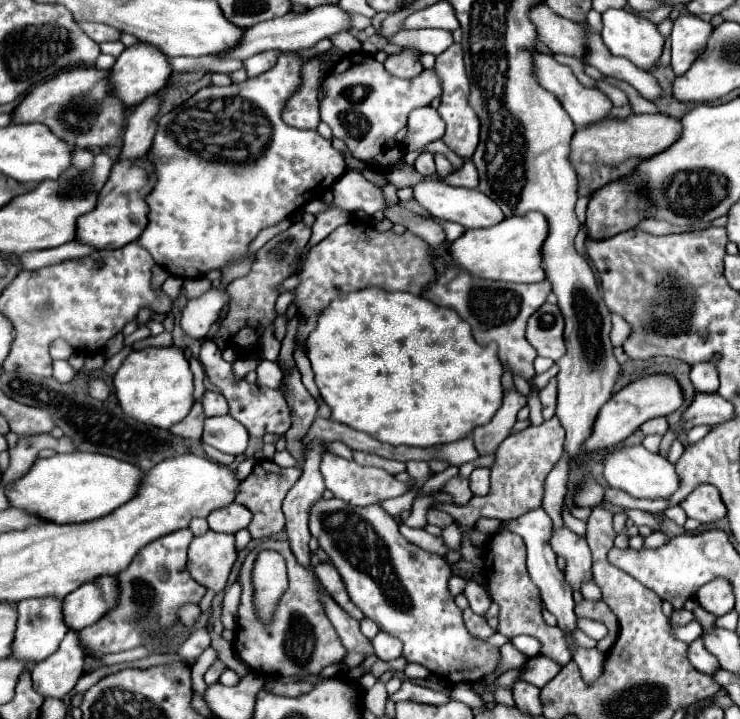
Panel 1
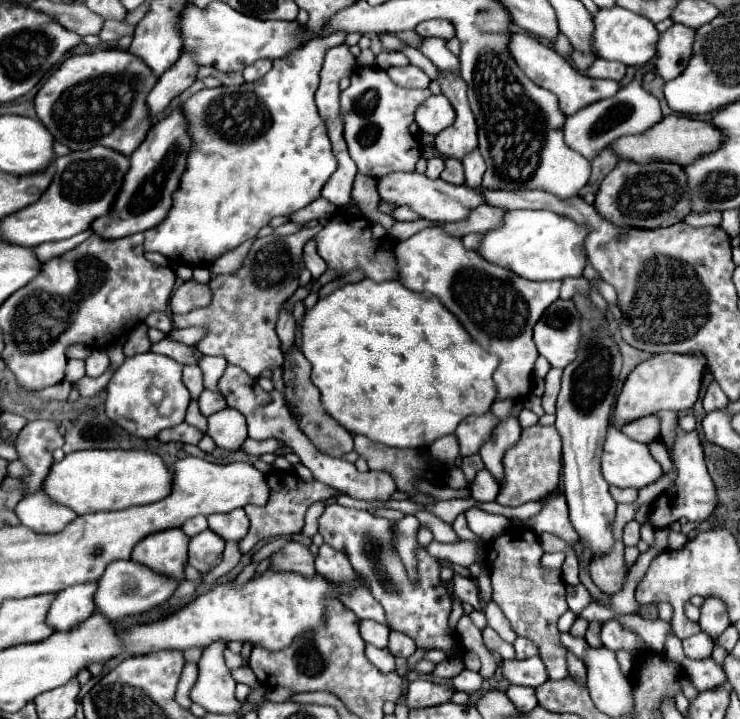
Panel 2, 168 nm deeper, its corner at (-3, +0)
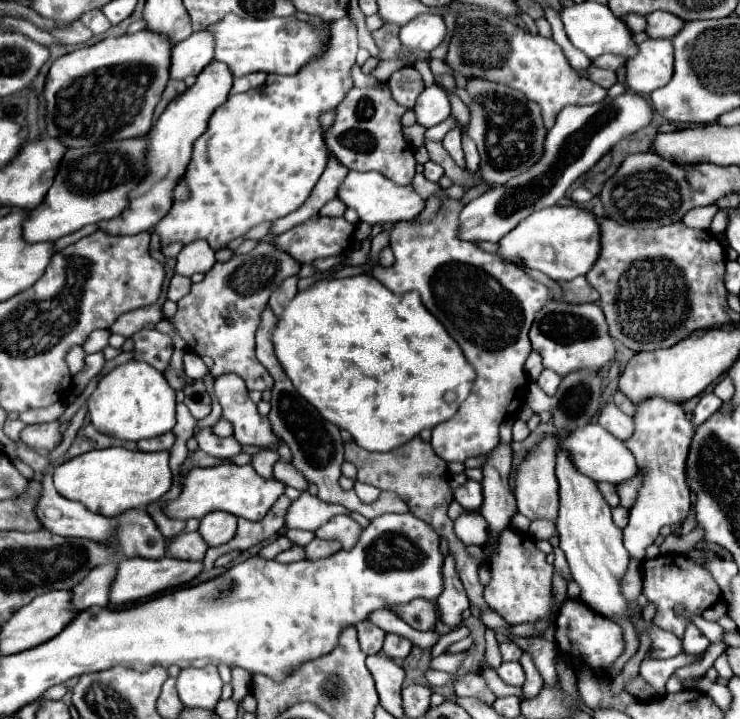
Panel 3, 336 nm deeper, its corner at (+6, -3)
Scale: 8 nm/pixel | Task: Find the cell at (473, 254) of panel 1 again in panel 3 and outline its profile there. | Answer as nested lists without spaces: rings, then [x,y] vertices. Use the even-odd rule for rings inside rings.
[[[573,205],[573,207],[549,207],[537,211],[521,221],[509,235],[499,241],[499,255],[511,263],[521,263],[531,269],[539,269],[555,281],[569,281],[587,271],[597,261],[601,251],[599,223],[593,211]]]

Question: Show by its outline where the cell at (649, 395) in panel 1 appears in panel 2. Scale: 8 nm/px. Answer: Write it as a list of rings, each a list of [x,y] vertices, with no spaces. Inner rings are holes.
[[[656,354],[650,360],[638,364],[632,374],[626,378],[624,388],[616,400],[612,422],[614,428],[626,426],[626,422],[634,422],[644,416],[652,416],[660,410],[690,410],[698,400],[700,378],[704,372],[702,356],[684,356],[684,354]]]

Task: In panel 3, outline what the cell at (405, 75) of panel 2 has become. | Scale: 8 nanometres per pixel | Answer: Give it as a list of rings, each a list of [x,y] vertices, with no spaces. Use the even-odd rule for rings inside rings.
[[[403,67],[399,71],[395,71],[391,75],[391,79],[387,81],[391,95],[397,103],[401,103],[401,107],[405,109],[413,109],[415,101],[419,97],[419,93],[423,91],[423,79],[419,75],[419,71],[415,67]]]

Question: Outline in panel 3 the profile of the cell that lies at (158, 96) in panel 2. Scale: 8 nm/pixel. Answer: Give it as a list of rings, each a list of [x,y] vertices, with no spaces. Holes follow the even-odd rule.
[[[211,31],[193,33],[189,39],[177,43],[171,55],[171,79],[185,79],[199,75],[205,65],[213,61],[215,43]]]

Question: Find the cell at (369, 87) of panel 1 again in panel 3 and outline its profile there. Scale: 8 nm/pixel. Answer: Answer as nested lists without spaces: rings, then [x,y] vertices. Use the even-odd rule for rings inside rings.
[[[353,87],[335,111],[335,121],[325,133],[331,155],[355,171],[379,171],[399,185],[409,185],[415,177],[415,157],[401,133],[401,115],[407,109],[397,105],[389,89],[357,89]]]

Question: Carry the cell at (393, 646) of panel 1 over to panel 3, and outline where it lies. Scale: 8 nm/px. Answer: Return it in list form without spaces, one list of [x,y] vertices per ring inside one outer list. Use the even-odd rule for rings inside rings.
[[[385,635],[385,645],[383,645],[383,653],[391,659],[405,659],[409,653],[411,653],[411,647],[413,643],[409,643],[409,639],[401,637],[401,635]]]

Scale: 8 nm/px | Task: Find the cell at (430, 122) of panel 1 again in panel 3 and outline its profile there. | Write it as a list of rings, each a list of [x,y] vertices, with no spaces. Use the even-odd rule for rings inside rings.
[[[439,83],[425,87],[417,97],[417,105],[413,111],[417,115],[417,123],[423,127],[433,127],[441,123],[451,115],[451,103],[447,91]]]

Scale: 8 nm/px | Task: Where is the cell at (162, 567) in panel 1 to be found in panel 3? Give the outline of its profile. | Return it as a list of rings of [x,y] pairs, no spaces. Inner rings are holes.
[[[127,511],[115,517],[117,539],[127,557],[161,559],[165,555],[165,539],[147,511]]]

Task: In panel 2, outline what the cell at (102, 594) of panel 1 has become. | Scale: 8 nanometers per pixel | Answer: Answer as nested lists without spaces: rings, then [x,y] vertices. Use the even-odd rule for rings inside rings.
[[[118,560],[118,562],[110,564],[110,568],[106,568],[106,572],[102,574],[102,580],[98,580],[98,588],[94,592],[94,604],[96,604],[98,614],[102,614],[110,622],[114,622],[114,620],[142,614],[142,612],[166,602],[174,590],[176,590],[176,584],[170,582],[166,576],[160,576],[132,560]]]

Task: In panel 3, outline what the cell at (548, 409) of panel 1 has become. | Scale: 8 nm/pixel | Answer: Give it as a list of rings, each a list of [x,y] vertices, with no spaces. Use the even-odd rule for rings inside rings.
[[[543,369],[543,373],[537,377],[535,381],[547,395],[555,395],[557,393],[557,387],[561,383],[561,375],[557,375],[555,371],[549,371],[549,369]]]

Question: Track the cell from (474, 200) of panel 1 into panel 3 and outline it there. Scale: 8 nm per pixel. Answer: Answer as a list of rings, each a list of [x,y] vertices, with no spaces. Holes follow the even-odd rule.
[[[349,171],[345,181],[341,183],[339,191],[337,191],[337,197],[351,209],[357,211],[359,215],[359,221],[365,221],[369,225],[375,225],[375,223],[387,223],[387,221],[403,221],[403,219],[413,219],[417,217],[425,203],[423,199],[413,191],[411,185],[395,185],[393,181],[385,179],[381,173],[377,171],[367,171],[367,173],[361,173],[361,171]]]

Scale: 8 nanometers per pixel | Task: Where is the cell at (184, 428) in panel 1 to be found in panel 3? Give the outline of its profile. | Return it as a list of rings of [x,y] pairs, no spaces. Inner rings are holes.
[[[165,433],[165,435],[155,437],[155,439],[143,439],[143,441],[137,443],[137,447],[141,451],[167,451],[167,449],[171,449],[173,443],[175,443],[175,435]]]

